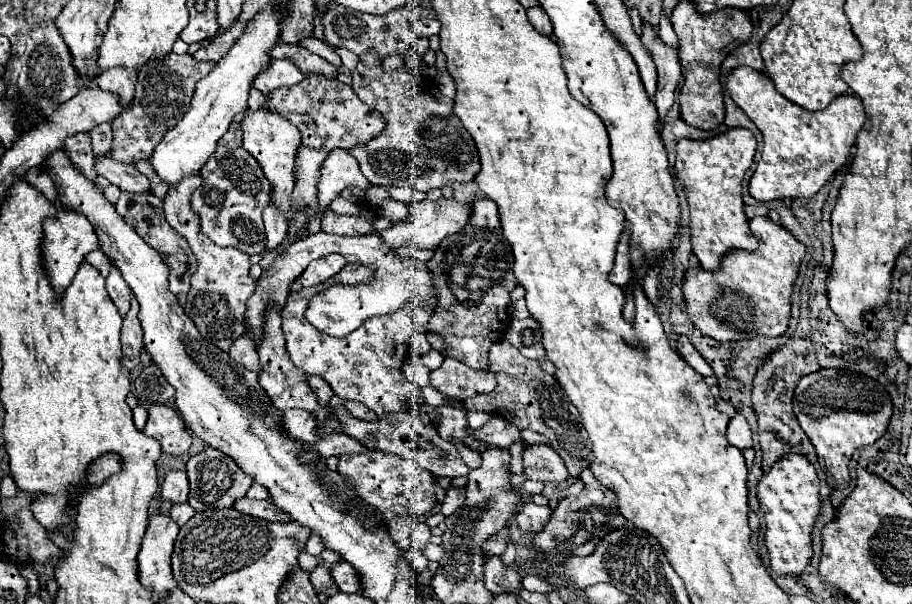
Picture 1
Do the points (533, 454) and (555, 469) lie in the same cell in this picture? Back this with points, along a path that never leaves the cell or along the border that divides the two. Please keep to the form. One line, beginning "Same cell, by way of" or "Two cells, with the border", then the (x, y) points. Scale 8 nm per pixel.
Same cell, by way of (552, 458)

